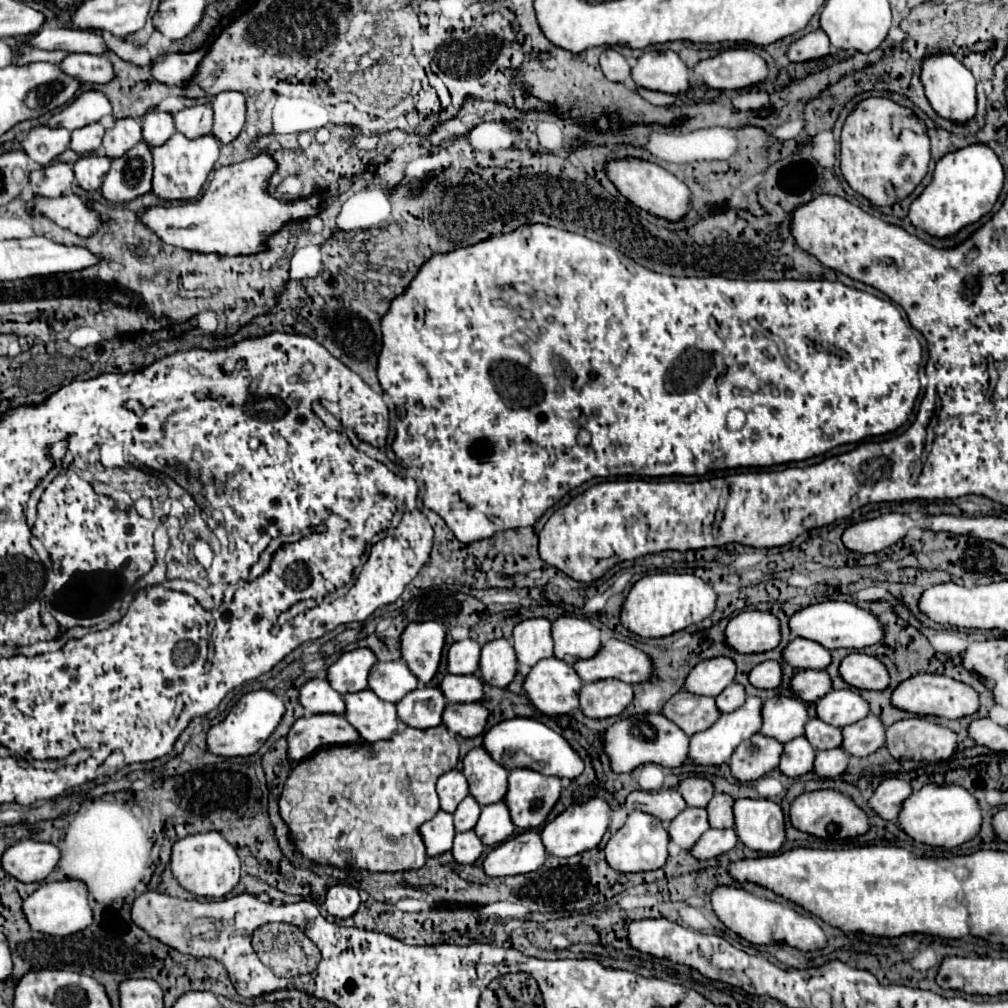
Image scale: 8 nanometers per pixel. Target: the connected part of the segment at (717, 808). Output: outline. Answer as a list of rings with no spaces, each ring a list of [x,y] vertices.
[[[717,793],[709,805],[707,805],[707,813],[709,813],[709,825],[711,827],[735,827],[735,817],[733,817],[733,797],[727,793]]]

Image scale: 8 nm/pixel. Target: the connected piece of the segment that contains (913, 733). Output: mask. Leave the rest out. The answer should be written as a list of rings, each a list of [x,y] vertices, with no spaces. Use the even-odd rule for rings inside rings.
[[[909,717],[887,729],[887,749],[895,759],[935,763],[949,759],[957,747],[959,737],[955,731],[925,717]]]

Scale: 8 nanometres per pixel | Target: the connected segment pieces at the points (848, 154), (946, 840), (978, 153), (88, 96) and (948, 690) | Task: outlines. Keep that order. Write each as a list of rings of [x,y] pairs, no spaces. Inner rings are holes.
[[[867,97],[857,103],[857,107],[845,119],[841,131],[841,173],[863,197],[873,201],[875,205],[893,205],[907,197],[927,175],[929,165],[929,137],[923,121],[915,117],[909,107],[901,107],[899,103],[887,97]]]
[[[929,783],[923,789],[915,791],[911,797],[903,801],[903,809],[899,815],[899,827],[919,843],[927,843],[933,847],[959,847],[965,841],[979,835],[983,825],[983,815],[977,799],[961,785],[935,785]]]
[[[973,143],[943,155],[933,171],[931,183],[909,207],[909,221],[933,237],[949,237],[961,227],[987,215],[1003,189],[1003,167],[985,143]]]
[[[91,89],[81,93],[73,103],[63,107],[59,113],[55,113],[47,125],[49,127],[65,127],[69,131],[81,129],[89,123],[97,123],[105,115],[111,115],[111,101],[105,97],[105,93]]]
[[[913,675],[893,691],[891,703],[897,709],[905,709],[907,713],[913,715],[937,715],[947,719],[959,719],[959,717],[975,715],[981,707],[981,697],[973,687],[965,685],[963,681],[951,679],[947,675]]]

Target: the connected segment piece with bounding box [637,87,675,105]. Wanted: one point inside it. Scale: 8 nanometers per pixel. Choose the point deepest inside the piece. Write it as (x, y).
(655, 97)

